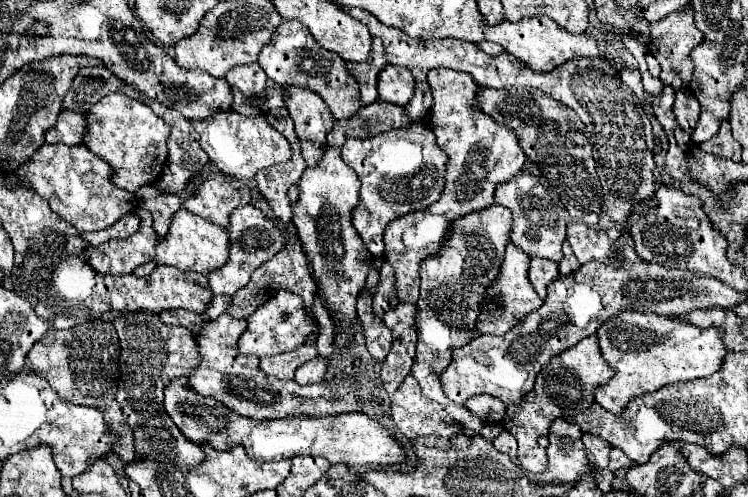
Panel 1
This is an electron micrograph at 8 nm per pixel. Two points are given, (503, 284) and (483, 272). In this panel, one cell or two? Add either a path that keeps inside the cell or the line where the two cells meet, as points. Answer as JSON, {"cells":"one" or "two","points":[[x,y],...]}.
{"cells":"two","points":[[474,337],[474,329],[480,314],[480,307],[485,301],[486,287],[498,276],[505,257],[507,244],[510,241]]}

